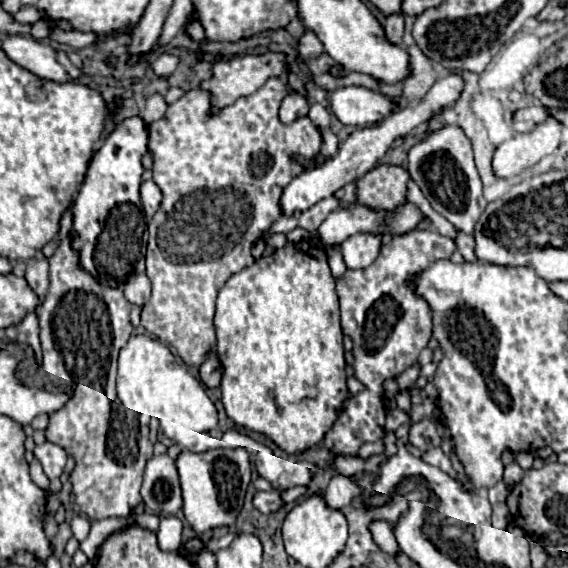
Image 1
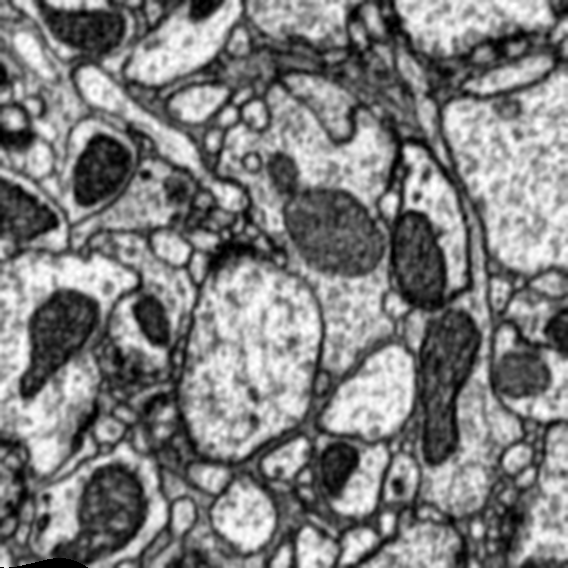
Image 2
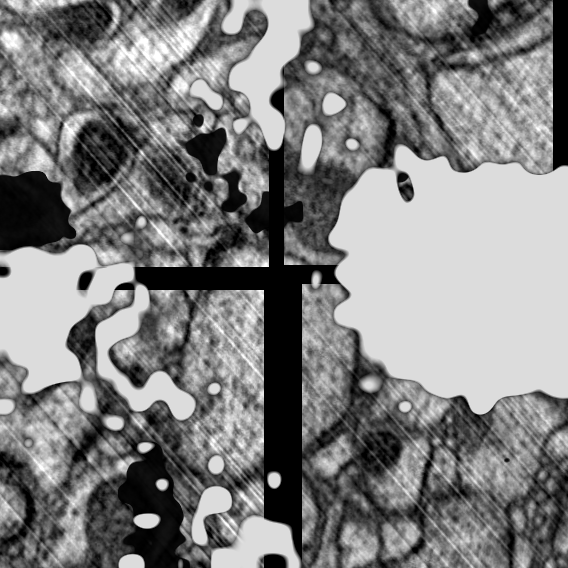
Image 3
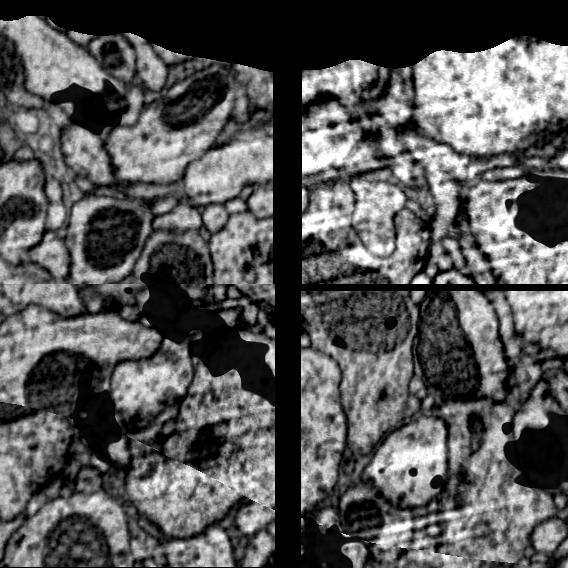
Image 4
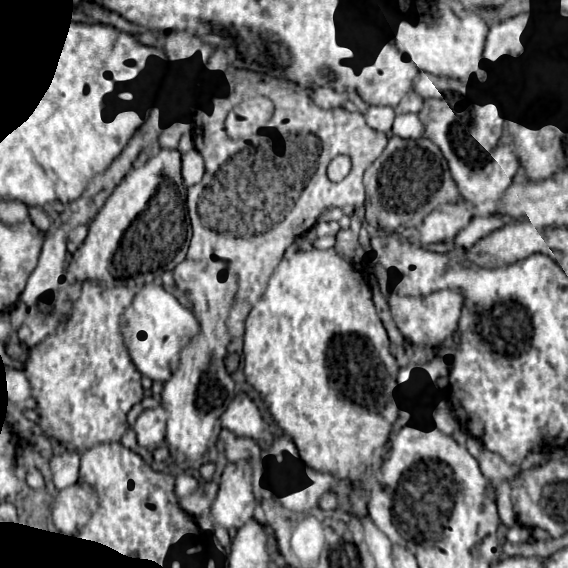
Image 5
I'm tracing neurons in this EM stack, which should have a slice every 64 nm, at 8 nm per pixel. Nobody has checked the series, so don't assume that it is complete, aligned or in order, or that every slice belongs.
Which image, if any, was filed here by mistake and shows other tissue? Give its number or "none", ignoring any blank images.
none

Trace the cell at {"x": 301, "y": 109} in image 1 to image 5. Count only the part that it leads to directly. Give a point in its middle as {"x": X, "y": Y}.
{"x": 324, "y": 98}

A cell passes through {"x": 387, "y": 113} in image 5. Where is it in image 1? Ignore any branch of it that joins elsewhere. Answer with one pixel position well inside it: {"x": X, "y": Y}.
{"x": 330, "y": 144}

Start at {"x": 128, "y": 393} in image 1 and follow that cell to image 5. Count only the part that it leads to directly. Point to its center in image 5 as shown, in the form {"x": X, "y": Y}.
{"x": 155, "y": 327}

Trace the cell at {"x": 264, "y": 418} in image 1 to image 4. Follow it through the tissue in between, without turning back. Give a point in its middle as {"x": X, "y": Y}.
{"x": 246, "y": 434}

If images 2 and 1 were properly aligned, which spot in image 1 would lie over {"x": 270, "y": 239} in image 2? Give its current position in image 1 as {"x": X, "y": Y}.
{"x": 268, "y": 234}

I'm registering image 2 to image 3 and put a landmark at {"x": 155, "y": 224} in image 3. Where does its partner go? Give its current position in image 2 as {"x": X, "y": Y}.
{"x": 159, "y": 234}

